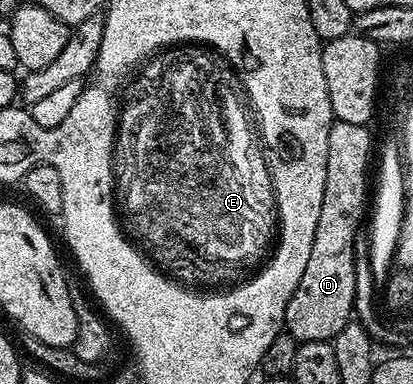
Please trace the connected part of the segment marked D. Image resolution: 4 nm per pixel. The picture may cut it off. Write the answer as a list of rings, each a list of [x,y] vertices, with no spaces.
[[[349,121],[332,122],[329,129],[329,157],[321,218],[317,221],[317,233],[313,233],[313,249],[309,253],[305,273],[301,273],[301,281],[297,281],[293,297],[289,297],[283,318],[286,334],[292,335],[298,344],[335,339],[356,314],[354,241],[364,226],[365,212],[369,207],[367,174],[372,174],[373,163],[366,159],[366,155],[368,147],[373,144],[371,130],[370,126],[349,125]]]

